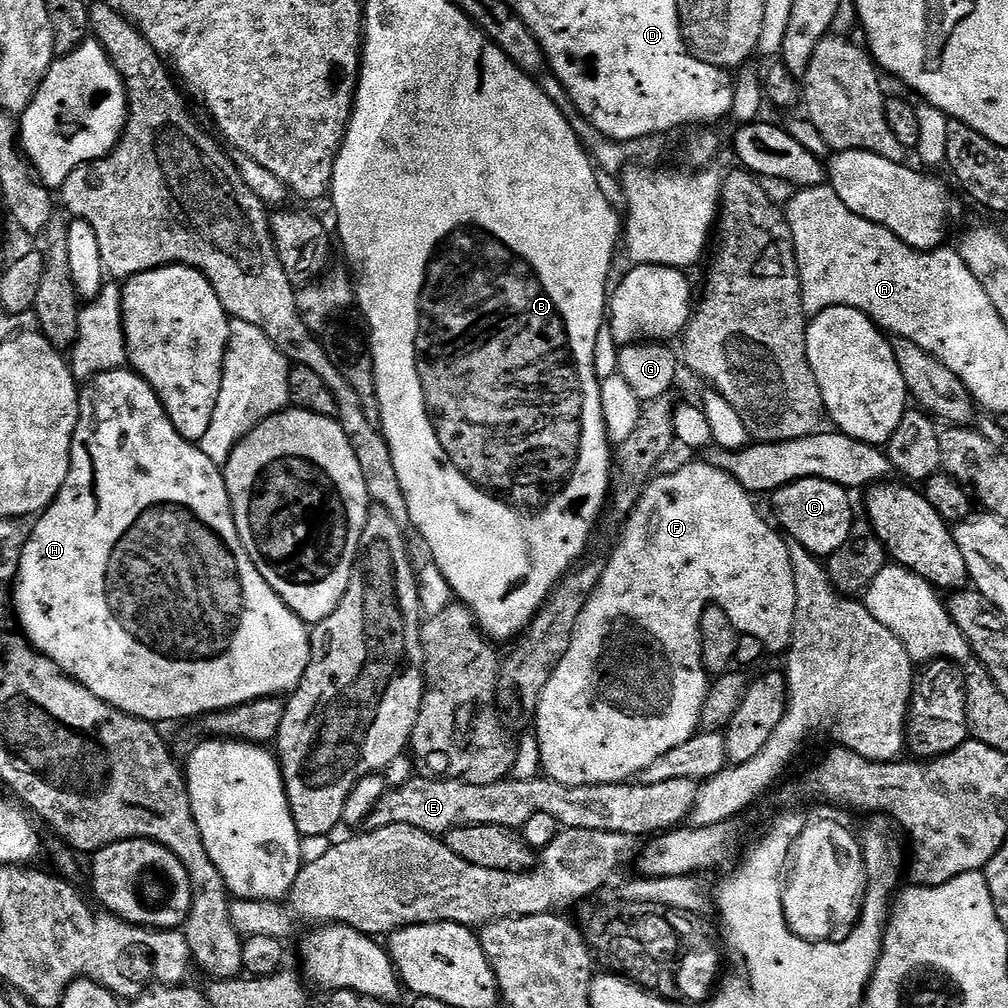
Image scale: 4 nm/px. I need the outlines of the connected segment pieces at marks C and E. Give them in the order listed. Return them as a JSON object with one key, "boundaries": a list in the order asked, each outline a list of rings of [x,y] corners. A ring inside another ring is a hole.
{"boundaries":[[[[798,479],[771,493],[770,500],[777,520],[775,523],[783,533],[818,558],[827,558],[852,535],[856,514],[849,496],[849,491],[837,483],[826,482],[825,479]]],[[[509,778],[486,786],[474,786],[464,780],[424,779],[428,780],[408,780],[397,788],[396,785],[389,787],[368,815],[367,827],[373,829],[405,824],[433,834],[443,834],[451,828],[461,828],[467,824],[489,824],[520,830],[534,814],[547,813],[557,820],[561,829],[606,830],[633,838],[652,838],[683,825],[691,817],[698,791],[695,780],[653,784],[587,784],[567,788],[565,784],[547,778],[530,781]]]]}

